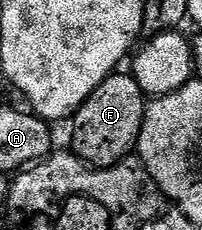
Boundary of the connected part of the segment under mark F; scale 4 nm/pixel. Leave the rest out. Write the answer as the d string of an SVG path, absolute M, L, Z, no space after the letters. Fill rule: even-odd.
M113 74L90 94L90 98L71 117L72 144L77 156L93 168L115 168L120 160L137 147L144 125L146 97L131 74Z

